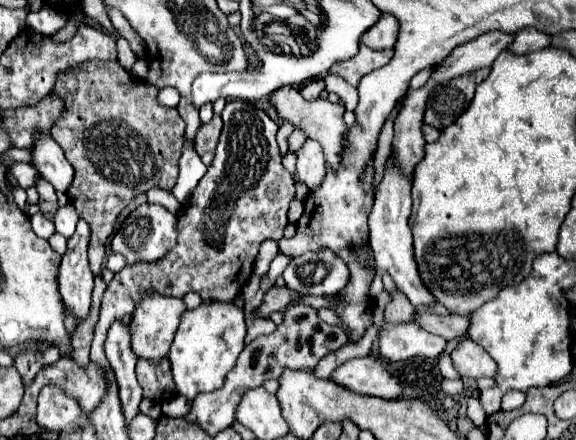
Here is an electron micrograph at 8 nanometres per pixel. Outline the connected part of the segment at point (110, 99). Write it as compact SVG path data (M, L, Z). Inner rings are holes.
M88 61L76 71L62 71L52 93L64 101L64 113L52 127L52 137L60 143L66 159L74 167L74 181L68 187L68 199L76 207L80 219L90 225L88 259L94 271L94 295L88 321L74 331L74 361L88 367L88 353L94 325L98 319L100 299L106 289L102 281L102 265L106 257L106 241L114 231L116 217L140 193L152 187L172 189L178 179L178 159L186 123L176 109L162 107L156 101L158 89L126 71L118 61Z

